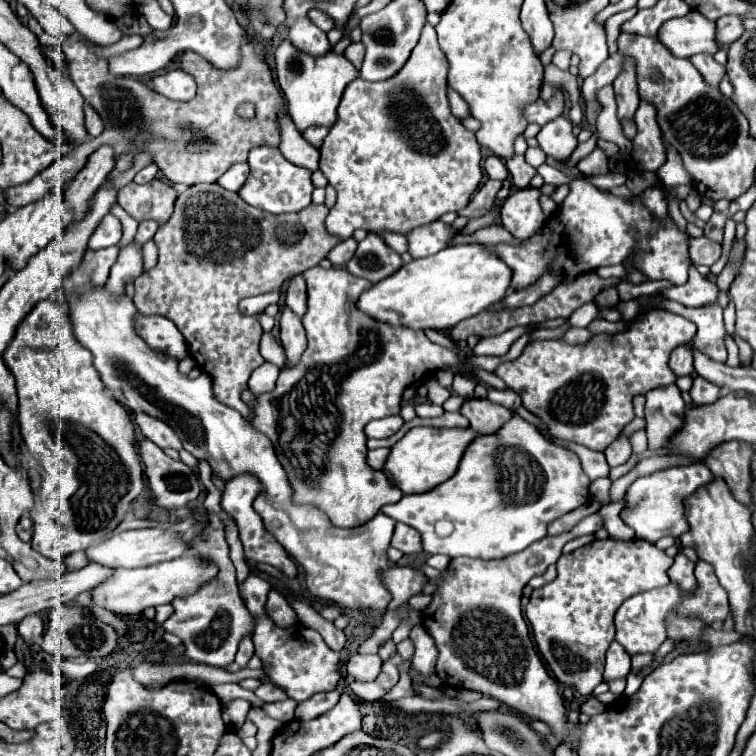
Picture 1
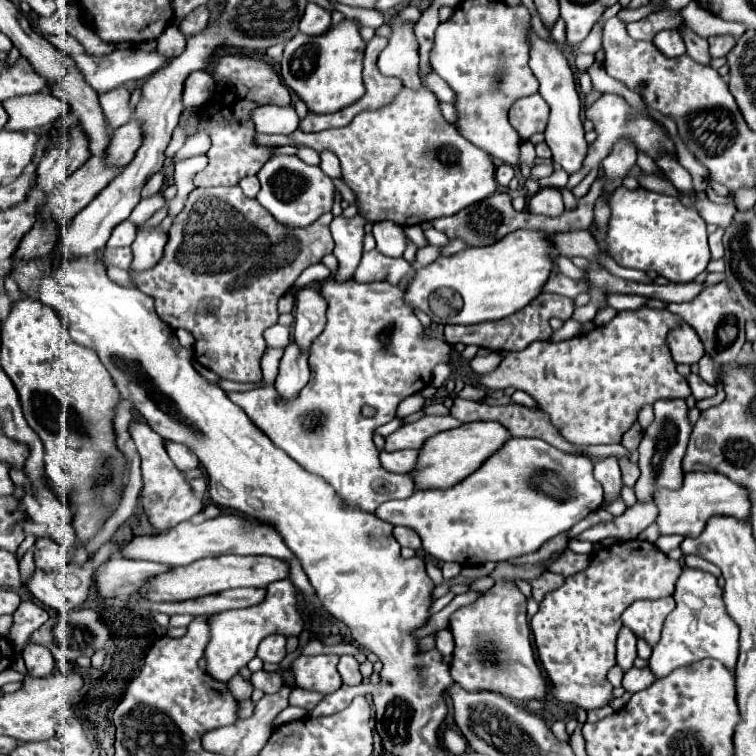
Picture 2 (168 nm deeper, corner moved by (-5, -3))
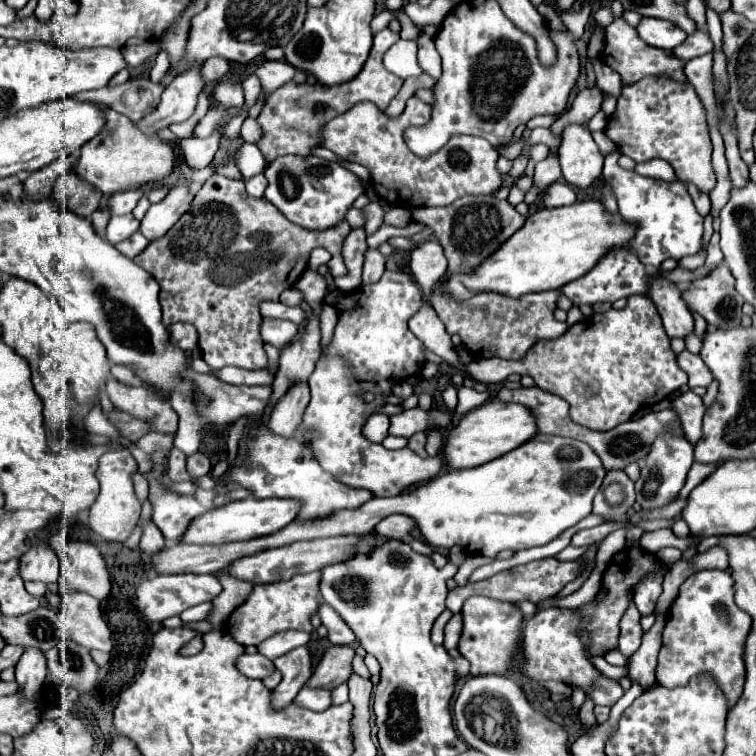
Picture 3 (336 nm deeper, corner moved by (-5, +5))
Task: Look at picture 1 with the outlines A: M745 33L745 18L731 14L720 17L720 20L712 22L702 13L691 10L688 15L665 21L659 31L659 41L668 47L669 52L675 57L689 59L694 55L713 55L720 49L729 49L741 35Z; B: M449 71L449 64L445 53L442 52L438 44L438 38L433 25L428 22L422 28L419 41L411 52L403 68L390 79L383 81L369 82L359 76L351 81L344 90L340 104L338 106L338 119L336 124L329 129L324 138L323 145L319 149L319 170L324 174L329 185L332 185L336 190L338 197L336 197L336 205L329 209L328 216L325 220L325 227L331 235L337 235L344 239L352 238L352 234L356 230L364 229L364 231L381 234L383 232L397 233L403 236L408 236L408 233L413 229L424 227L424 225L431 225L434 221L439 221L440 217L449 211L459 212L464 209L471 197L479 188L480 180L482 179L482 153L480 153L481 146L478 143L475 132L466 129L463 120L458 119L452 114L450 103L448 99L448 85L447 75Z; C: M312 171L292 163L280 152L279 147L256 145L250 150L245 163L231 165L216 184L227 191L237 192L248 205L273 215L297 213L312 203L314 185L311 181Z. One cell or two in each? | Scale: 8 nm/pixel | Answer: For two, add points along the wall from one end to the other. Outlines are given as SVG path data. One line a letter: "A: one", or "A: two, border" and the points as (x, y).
A: two, border (715, 21), (716, 40), (728, 46)
B: one
C: two, border (247, 162), (248, 173), (237, 192)

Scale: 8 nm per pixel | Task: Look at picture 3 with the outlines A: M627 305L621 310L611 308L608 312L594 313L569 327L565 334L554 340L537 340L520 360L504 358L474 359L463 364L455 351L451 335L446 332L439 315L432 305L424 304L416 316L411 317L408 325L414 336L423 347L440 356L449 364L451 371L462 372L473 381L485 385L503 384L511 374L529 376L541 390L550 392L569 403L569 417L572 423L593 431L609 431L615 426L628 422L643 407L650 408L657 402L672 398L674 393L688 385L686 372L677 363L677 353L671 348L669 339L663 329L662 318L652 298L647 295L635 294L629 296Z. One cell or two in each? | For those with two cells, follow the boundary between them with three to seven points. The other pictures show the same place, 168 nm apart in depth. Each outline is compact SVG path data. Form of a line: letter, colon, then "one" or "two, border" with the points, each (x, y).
A: one

